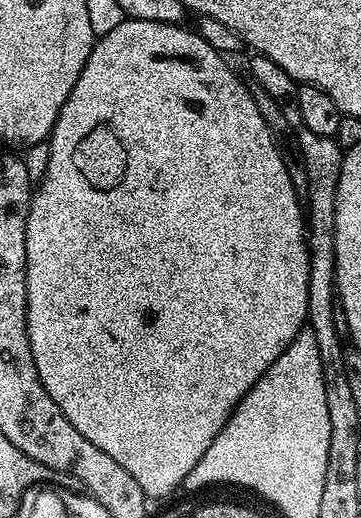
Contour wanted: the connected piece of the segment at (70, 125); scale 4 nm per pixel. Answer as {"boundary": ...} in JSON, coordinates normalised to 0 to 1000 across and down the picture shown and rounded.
{"boundary":[[[368,35],[341,37],[310,64],[280,69],[263,81],[255,102],[222,133],[222,149],[211,149],[211,164],[199,164],[199,180],[188,180],[188,195],[166,210],[166,218],[150,236],[150,251],[133,270],[139,293],[133,295],[133,326],[116,336],[111,351],[91,363],[83,386],[83,409],[72,413],[72,633],[78,635],[78,658],[89,674],[89,697],[100,705],[100,720],[144,774],[188,805],[188,813],[211,832],[227,838],[255,859],[271,867],[288,867],[310,890],[343,898],[366,921],[377,921],[380,934],[396,944],[418,965],[449,963],[471,956],[496,938],[512,934],[532,905],[565,882],[565,875],[587,859],[593,846],[615,834],[620,820],[637,809],[640,797],[659,788],[659,778],[701,751],[709,736],[809,666],[809,658],[850,629],[856,604],[856,481],[850,477],[853,438],[842,429],[842,400],[831,390],[831,376],[814,371],[814,346],[781,309],[781,284],[767,268],[759,268],[720,222],[698,181],[681,170],[679,158],[665,151],[662,139],[645,137],[626,124],[618,100],[587,95],[565,71],[548,68],[546,58],[526,60],[515,48],[454,46],[432,41],[382,39]]]}

